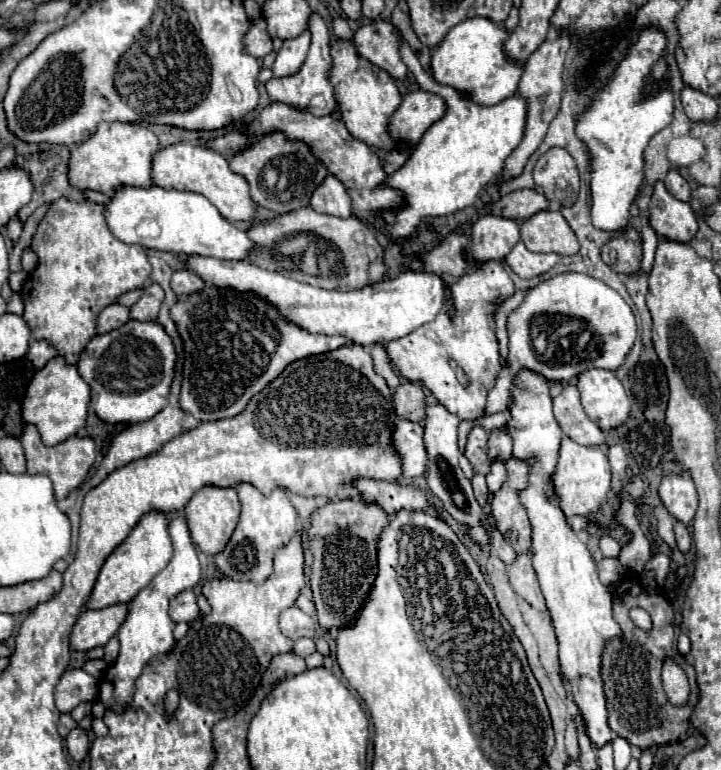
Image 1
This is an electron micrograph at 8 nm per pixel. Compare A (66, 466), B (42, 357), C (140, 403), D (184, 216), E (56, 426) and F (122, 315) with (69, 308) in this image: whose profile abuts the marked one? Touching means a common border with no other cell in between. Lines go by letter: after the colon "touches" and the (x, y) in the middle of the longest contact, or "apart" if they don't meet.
A: apart
B: touches (48, 342)
C: touches (85, 348)
D: touches (117, 237)
E: touches (65, 360)
F: touches (99, 314)

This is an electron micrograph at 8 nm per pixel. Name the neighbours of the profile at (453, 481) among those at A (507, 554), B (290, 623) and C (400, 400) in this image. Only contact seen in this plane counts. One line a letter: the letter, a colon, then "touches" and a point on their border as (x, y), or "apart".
A: touches (490, 536)
B: apart
C: touches (425, 413)

